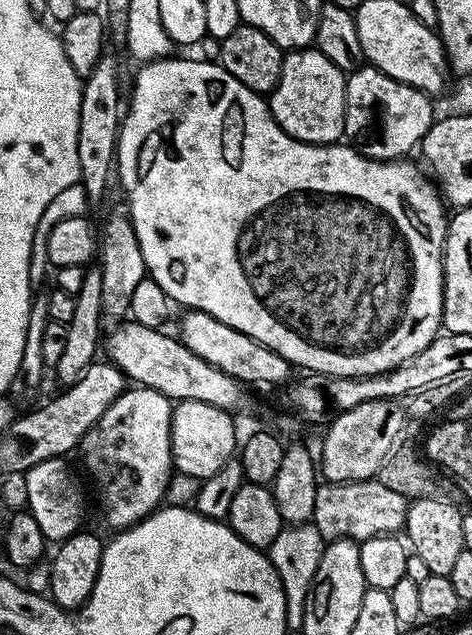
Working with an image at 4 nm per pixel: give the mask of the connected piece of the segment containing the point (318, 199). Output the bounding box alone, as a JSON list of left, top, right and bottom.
[117,57,449,377]

